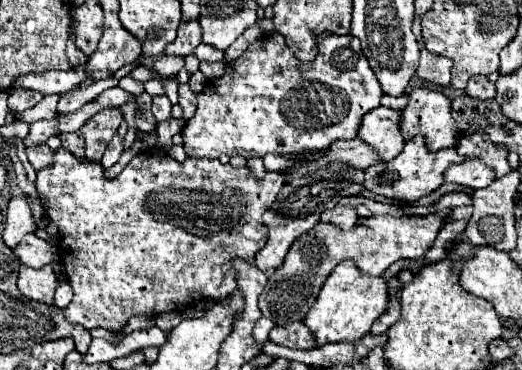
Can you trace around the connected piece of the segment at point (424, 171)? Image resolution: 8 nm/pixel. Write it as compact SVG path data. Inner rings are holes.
M417 135L411 141L405 143L405 149L393 159L393 161L385 161L379 165L371 165L369 169L365 169L365 191L373 197L387 197L387 199L397 199L397 201L417 201L421 197L431 195L433 191L437 191L443 185L443 173L449 165L455 163L463 163L467 161L467 157L459 157L455 147L443 149L443 151L429 151L425 145L425 137Z

